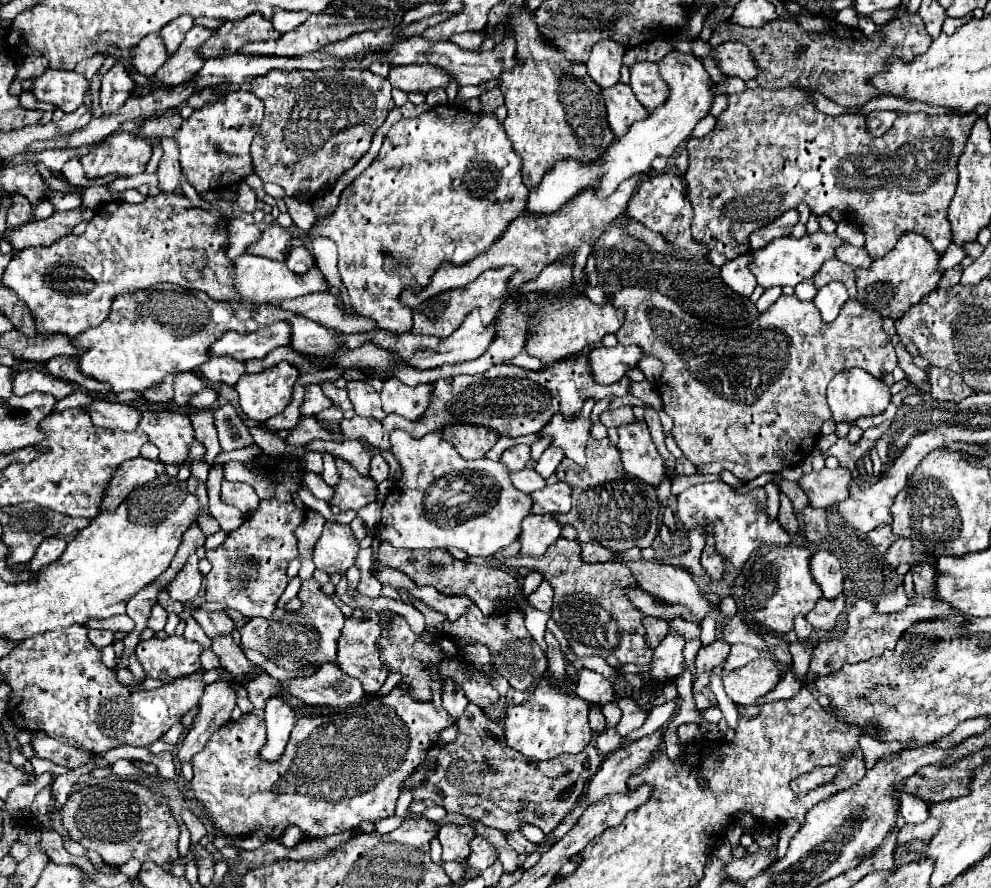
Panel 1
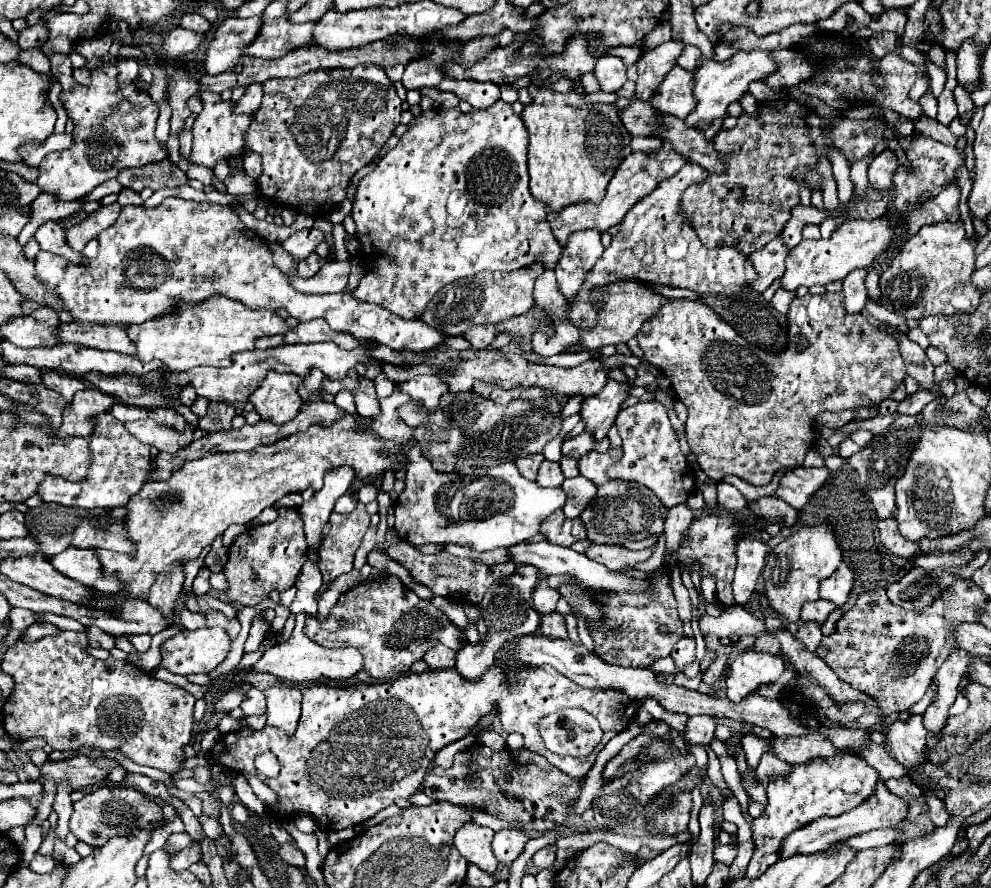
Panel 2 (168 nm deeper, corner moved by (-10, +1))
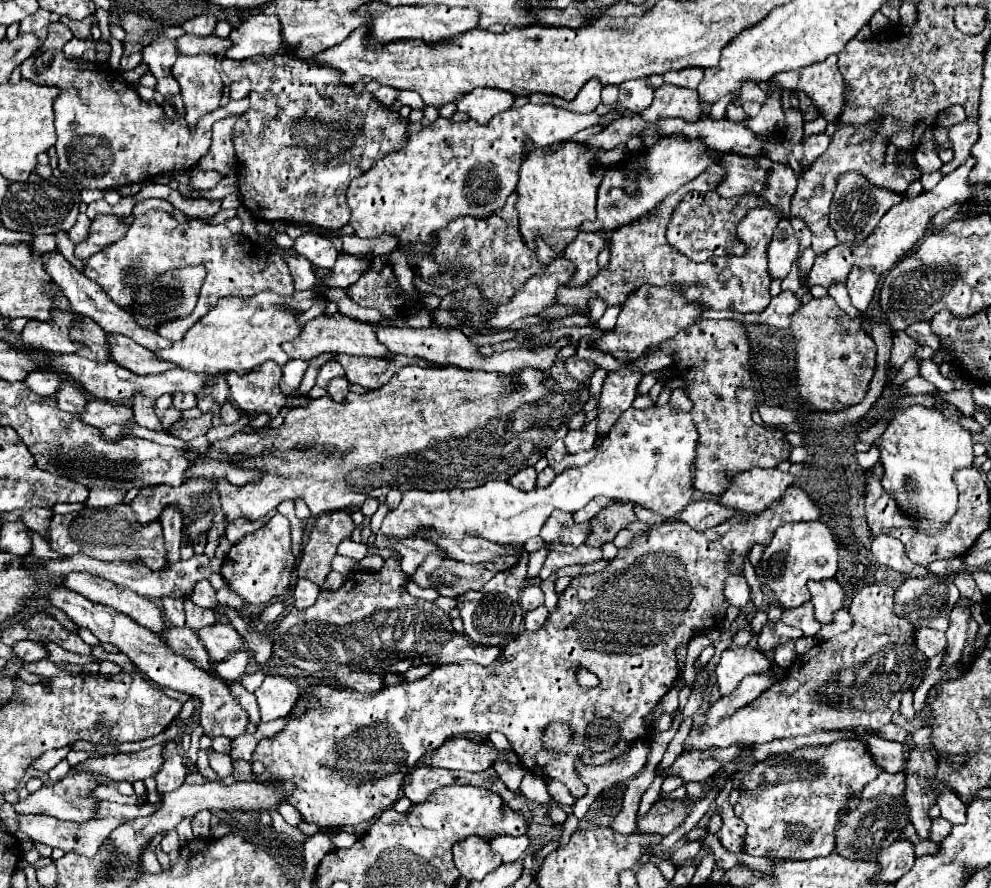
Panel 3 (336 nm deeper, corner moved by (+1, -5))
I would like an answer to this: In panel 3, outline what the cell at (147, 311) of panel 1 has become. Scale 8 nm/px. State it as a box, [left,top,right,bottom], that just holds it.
[154,292,302,376]

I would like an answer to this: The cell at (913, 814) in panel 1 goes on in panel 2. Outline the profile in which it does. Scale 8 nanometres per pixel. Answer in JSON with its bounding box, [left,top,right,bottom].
[927,796,949,826]

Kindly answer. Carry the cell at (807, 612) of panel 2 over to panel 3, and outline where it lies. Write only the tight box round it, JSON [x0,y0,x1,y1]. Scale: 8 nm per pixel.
[782,602,820,636]

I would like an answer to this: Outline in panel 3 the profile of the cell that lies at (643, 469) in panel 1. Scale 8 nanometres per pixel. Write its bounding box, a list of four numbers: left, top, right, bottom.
[380,406,698,546]

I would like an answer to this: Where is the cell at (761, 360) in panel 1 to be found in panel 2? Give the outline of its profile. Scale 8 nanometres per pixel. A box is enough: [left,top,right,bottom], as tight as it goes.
[637,292,905,486]

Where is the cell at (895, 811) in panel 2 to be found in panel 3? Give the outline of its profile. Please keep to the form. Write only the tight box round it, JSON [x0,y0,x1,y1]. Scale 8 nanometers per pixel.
[860,772,904,800]

